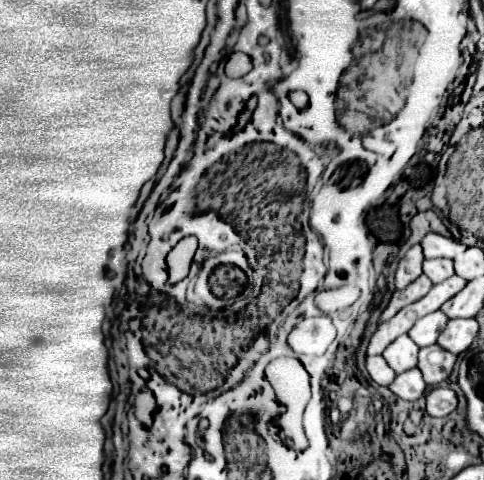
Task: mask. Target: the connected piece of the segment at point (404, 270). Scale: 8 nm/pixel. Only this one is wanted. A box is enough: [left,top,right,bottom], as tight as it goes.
[395,246,423,290]

